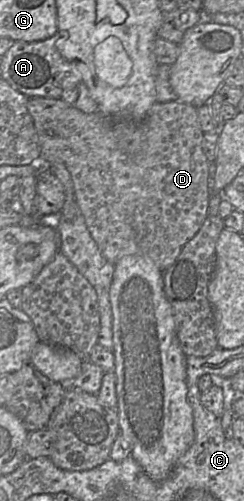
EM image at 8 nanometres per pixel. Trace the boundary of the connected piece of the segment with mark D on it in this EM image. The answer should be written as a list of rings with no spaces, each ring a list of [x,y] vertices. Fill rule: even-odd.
[[[31,97],[28,99],[27,108],[32,116],[34,127],[39,139],[40,157],[48,163],[62,163],[70,173],[73,190],[77,205],[84,217],[87,229],[96,242],[102,255],[111,264],[115,264],[120,258],[127,255],[141,255],[149,258],[162,271],[166,271],[180,255],[183,247],[198,233],[204,221],[208,217],[210,201],[209,161],[202,150],[202,132],[199,122],[197,108],[191,104],[180,101],[158,103],[150,107],[142,121],[132,119],[112,119],[103,116],[99,112],[84,113],[74,105],[70,105],[60,98]]]

